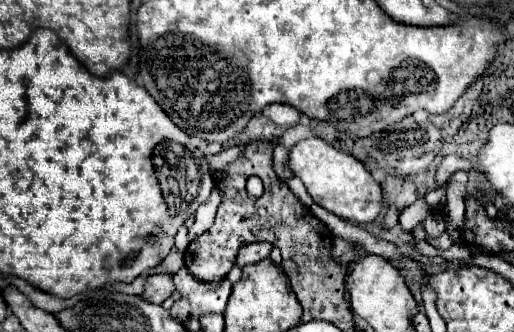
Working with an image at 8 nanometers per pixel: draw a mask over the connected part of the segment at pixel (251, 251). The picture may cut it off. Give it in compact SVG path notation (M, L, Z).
M252 242L252 244L246 244L244 248L240 248L238 252L238 258L236 258L236 266L244 268L248 264L256 264L264 258L270 256L270 250L272 246L268 242Z

